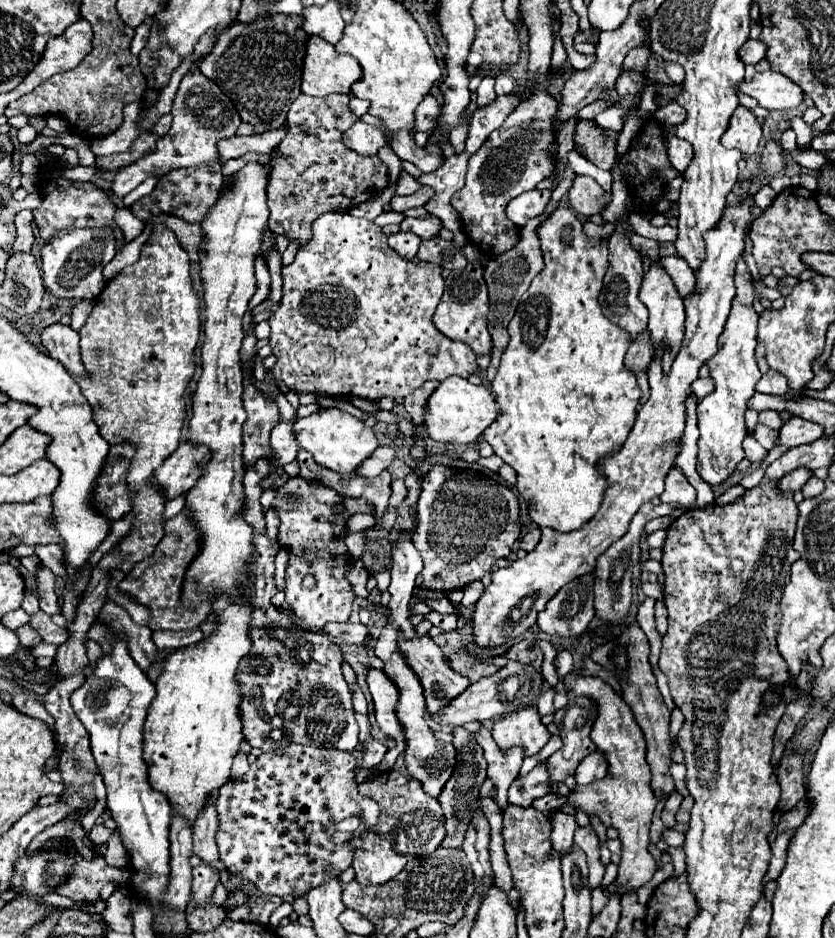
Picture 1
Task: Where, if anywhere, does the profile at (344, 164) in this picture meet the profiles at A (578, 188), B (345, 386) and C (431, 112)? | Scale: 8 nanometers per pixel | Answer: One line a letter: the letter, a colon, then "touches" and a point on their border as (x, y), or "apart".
A: apart
B: touches (316, 220)
C: apart

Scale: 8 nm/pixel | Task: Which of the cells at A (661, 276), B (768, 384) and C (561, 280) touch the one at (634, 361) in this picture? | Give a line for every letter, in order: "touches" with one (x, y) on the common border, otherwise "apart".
A: touches (651, 340)
B: apart
C: touches (625, 357)

